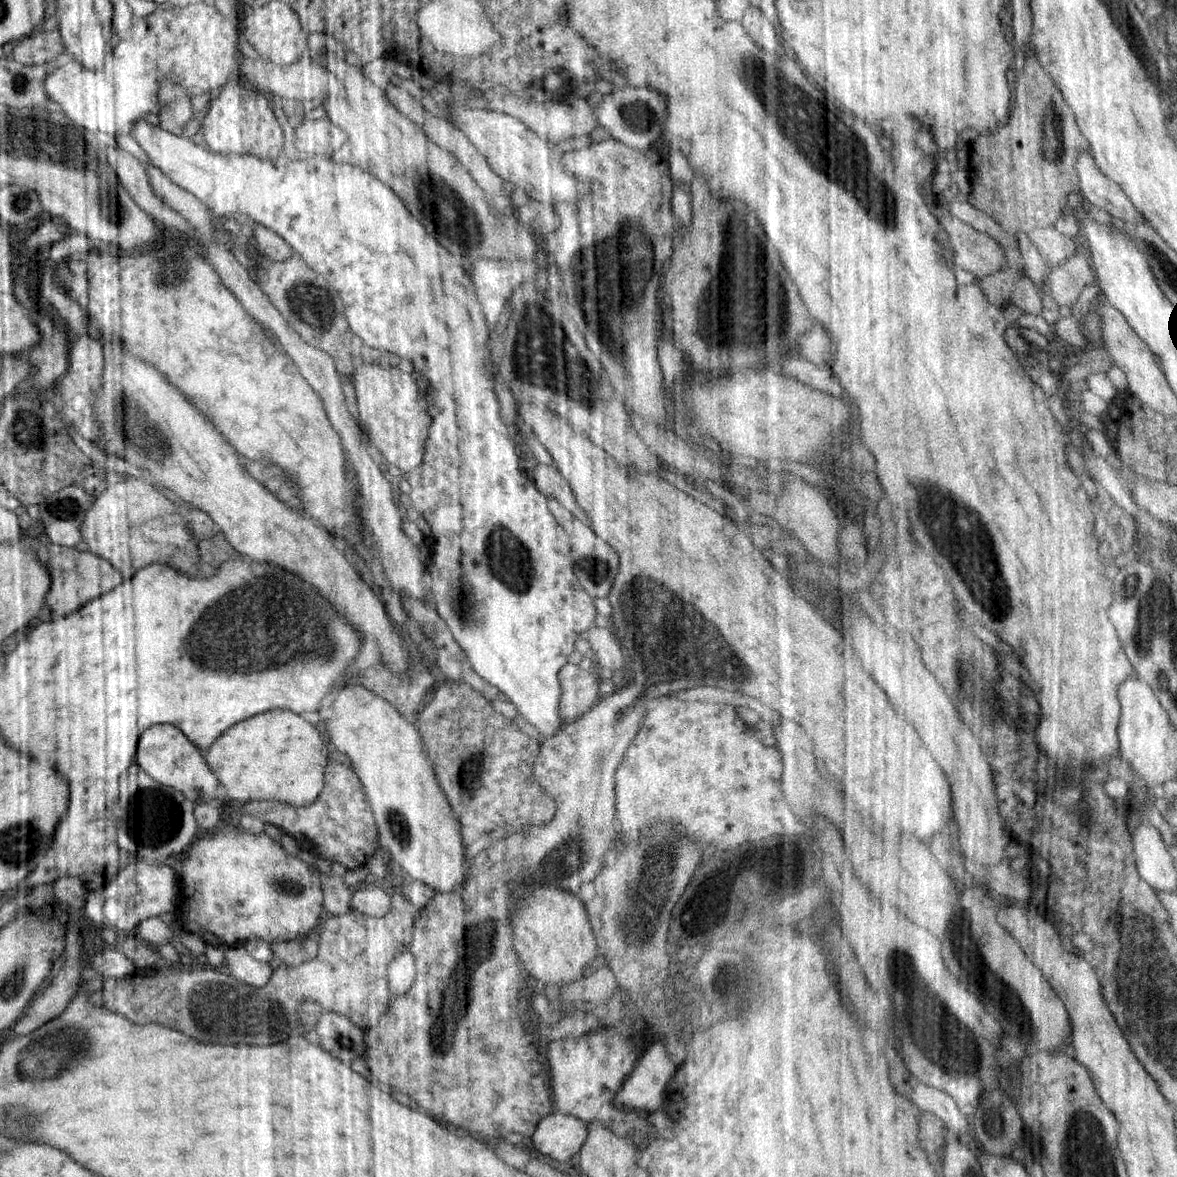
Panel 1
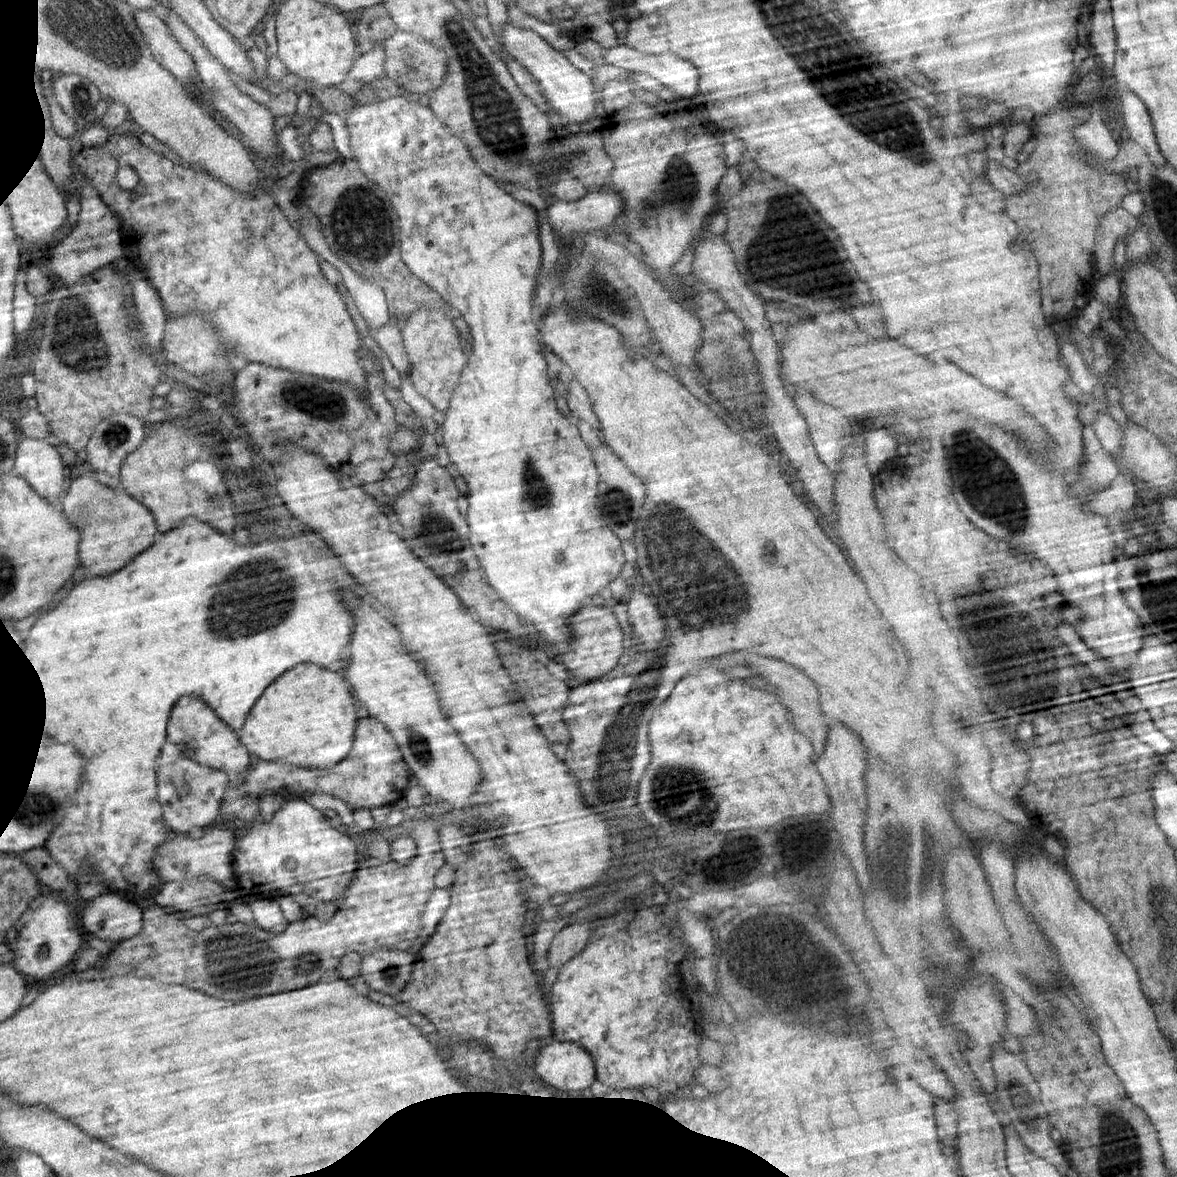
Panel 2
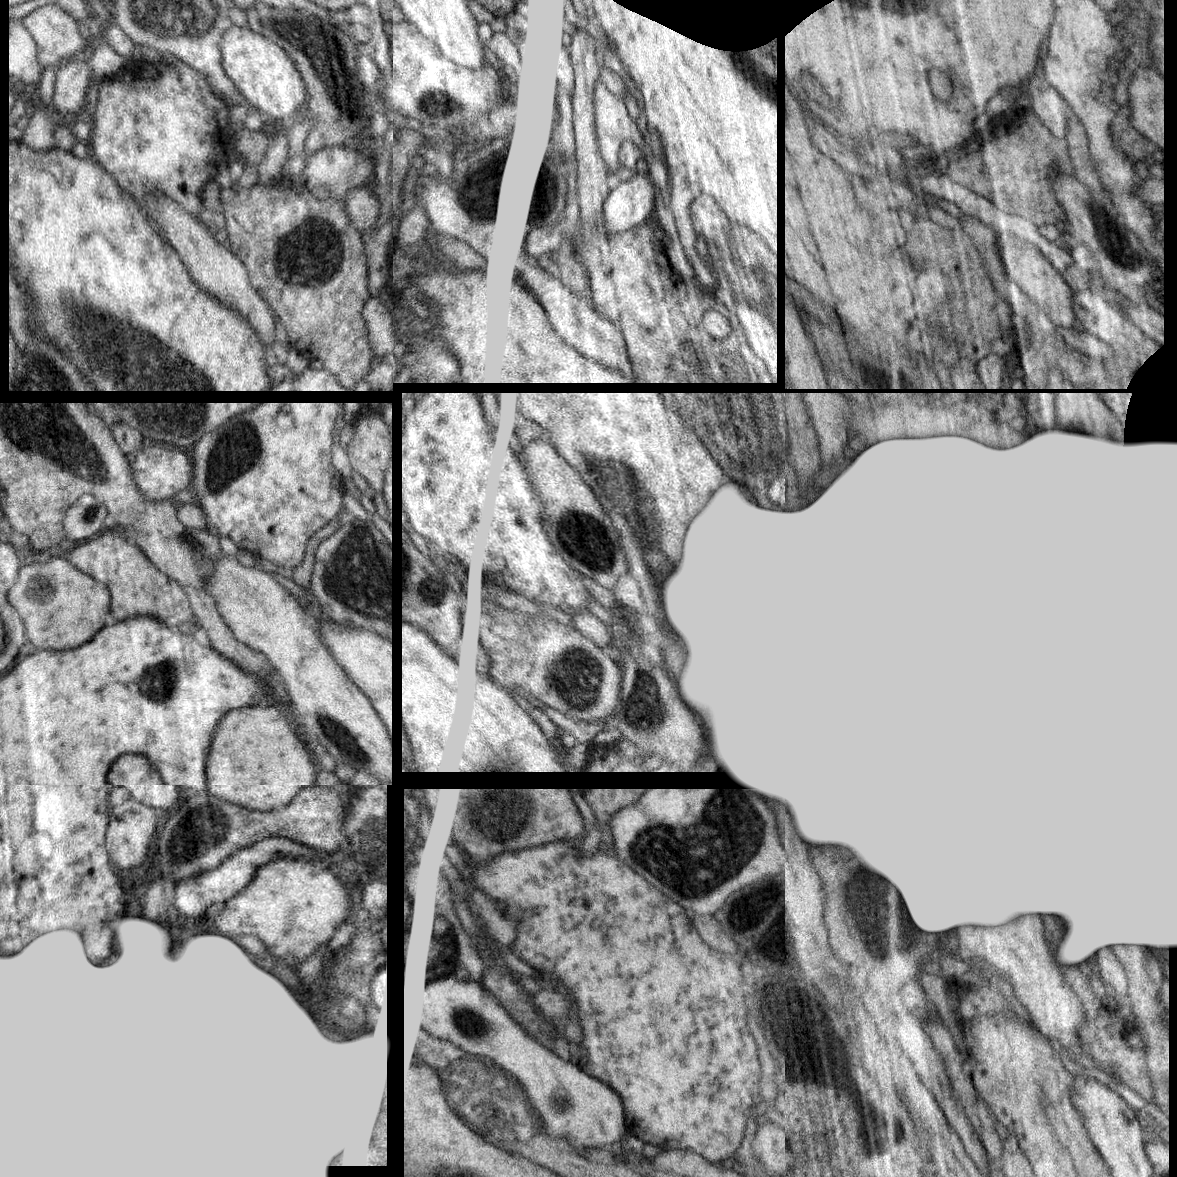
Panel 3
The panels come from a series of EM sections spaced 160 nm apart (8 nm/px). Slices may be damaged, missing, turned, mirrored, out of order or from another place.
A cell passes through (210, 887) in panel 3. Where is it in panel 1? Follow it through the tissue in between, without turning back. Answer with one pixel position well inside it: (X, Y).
(145, 890)

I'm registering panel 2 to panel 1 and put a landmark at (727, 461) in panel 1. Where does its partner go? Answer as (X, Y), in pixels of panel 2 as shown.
(768, 393)

